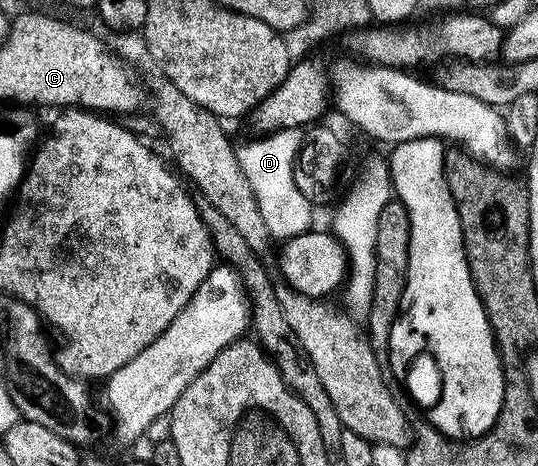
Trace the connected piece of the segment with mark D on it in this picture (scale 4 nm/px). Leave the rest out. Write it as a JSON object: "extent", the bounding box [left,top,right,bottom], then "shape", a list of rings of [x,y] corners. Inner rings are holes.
{"extent":[237,128,314,240],"shape":[[[296,128],[275,130],[265,136],[254,136],[251,142],[237,147],[240,168],[244,168],[244,176],[248,176],[248,184],[252,184],[252,192],[256,192],[256,204],[260,204],[260,216],[264,216],[264,224],[268,224],[271,239],[285,240],[292,236],[300,236],[311,229],[314,218],[312,203],[296,188],[294,179],[294,161],[298,159],[298,149],[302,143],[303,131]]]}

